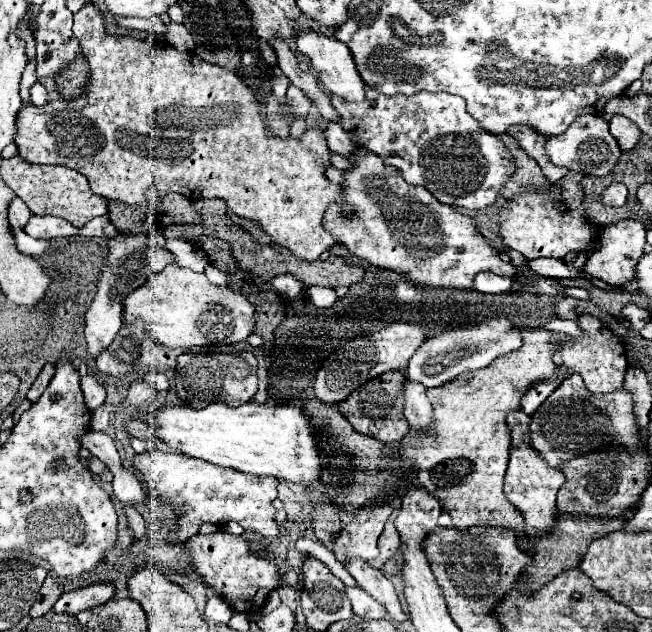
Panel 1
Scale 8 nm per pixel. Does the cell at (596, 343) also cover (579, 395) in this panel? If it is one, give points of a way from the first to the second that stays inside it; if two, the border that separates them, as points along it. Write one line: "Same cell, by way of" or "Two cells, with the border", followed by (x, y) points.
Two cells, with the border (531, 418), (535, 416), (542, 403), (552, 395), (556, 387), (574, 373), (583, 377), (585, 387), (591, 393), (609, 393), (610, 391), (623, 388)

